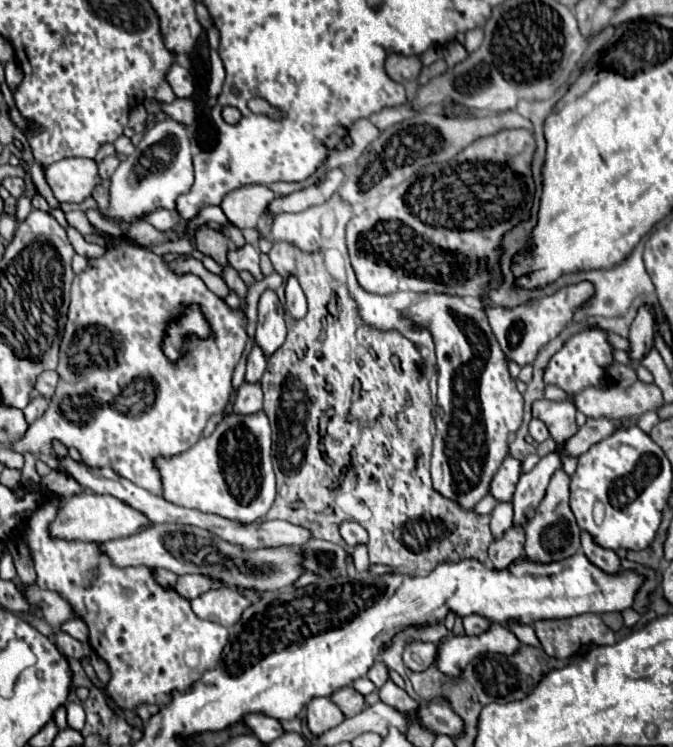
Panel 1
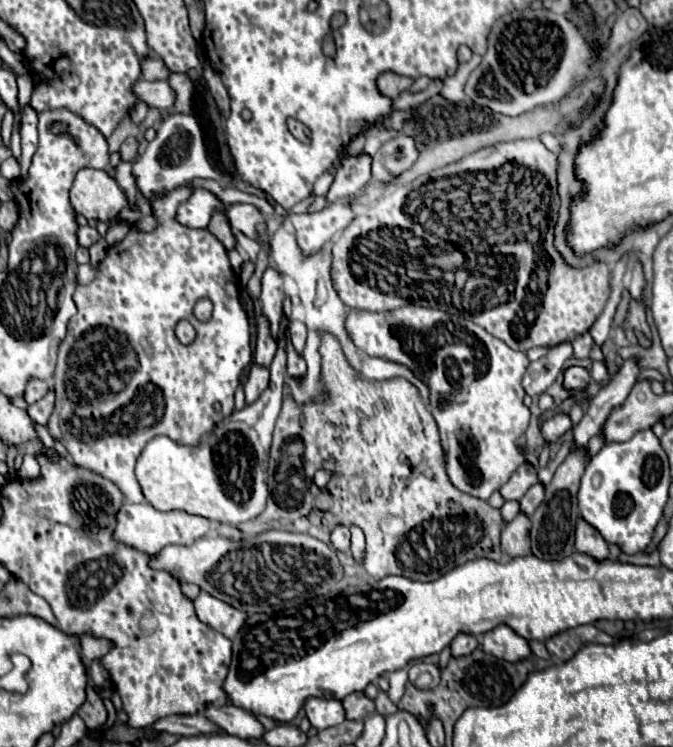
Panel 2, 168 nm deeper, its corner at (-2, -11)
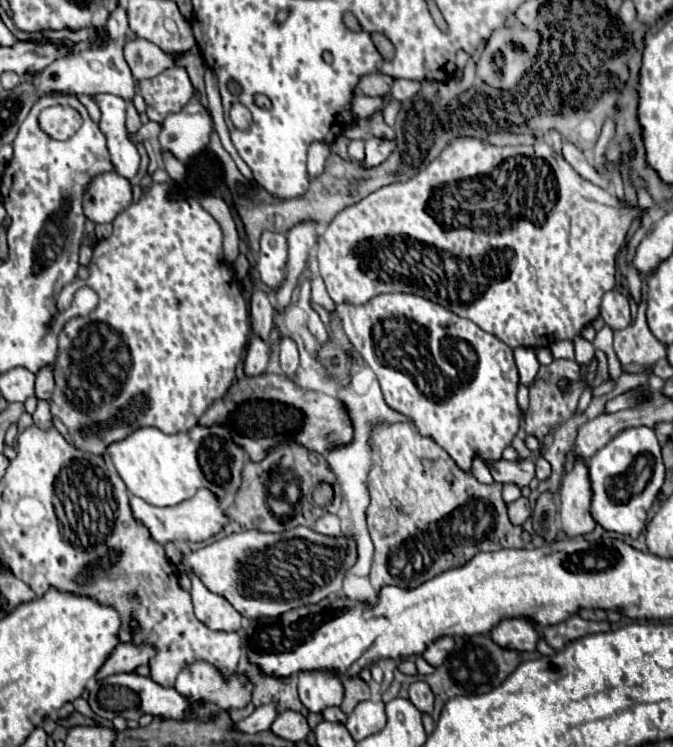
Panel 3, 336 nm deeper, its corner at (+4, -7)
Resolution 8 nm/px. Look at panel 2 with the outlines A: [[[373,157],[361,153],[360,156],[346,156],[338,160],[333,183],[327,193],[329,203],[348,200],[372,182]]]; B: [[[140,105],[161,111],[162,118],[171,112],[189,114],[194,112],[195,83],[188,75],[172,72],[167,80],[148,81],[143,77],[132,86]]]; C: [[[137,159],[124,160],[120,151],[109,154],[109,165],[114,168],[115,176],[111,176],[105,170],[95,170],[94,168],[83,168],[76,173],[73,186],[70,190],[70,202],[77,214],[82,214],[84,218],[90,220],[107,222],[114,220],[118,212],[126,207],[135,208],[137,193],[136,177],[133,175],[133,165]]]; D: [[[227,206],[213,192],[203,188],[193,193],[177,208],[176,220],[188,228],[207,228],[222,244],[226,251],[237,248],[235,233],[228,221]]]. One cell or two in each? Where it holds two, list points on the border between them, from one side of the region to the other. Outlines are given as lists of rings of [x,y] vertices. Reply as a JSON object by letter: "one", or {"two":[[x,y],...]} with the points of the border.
{"A":"one","B":{"two":[[167,80],[169,87],[174,93],[174,99],[172,108],[165,109],[162,112]]},"C":{"two":[[112,177],[125,193],[129,206]]},"D":{"two":[[225,210],[217,208],[211,214],[207,226]]}}

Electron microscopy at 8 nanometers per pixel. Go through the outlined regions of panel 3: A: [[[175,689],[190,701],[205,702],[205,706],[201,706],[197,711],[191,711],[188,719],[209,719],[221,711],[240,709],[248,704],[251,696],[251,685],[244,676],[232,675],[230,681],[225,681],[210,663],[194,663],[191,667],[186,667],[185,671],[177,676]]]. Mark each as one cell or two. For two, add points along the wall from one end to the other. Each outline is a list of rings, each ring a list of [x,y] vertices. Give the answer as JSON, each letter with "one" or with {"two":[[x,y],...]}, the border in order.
{"A":"one"}

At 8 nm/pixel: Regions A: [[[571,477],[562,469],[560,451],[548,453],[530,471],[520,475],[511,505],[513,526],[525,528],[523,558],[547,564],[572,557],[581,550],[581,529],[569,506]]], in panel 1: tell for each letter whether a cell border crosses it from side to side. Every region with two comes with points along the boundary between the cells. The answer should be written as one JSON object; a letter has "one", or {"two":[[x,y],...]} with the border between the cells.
{"A":{"two":[[561,468],[551,475],[544,496],[525,528]]}}

